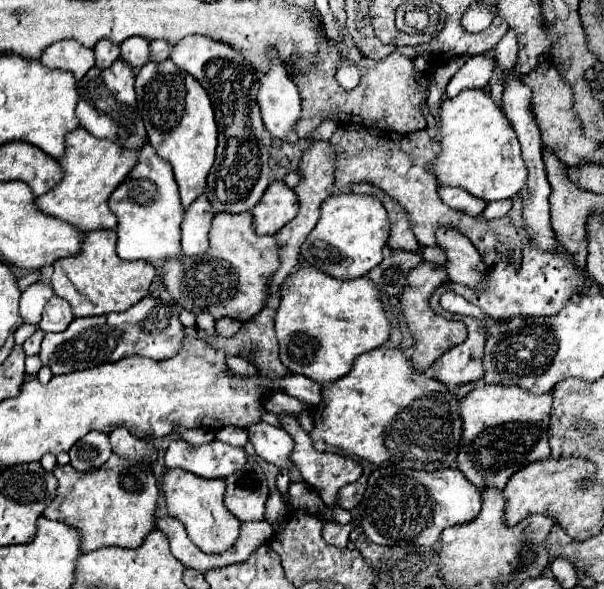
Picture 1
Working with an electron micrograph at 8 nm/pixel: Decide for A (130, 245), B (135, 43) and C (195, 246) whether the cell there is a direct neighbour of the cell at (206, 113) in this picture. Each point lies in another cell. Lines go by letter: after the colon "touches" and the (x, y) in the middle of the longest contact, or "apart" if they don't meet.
A: touches (172, 171)
B: touches (143, 66)
C: touches (195, 200)

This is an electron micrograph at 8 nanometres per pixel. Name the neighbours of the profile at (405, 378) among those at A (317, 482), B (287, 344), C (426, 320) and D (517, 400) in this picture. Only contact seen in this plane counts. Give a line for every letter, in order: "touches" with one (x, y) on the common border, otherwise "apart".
A: touches (351, 482)
B: touches (352, 365)
C: touches (414, 367)
D: touches (461, 432)

